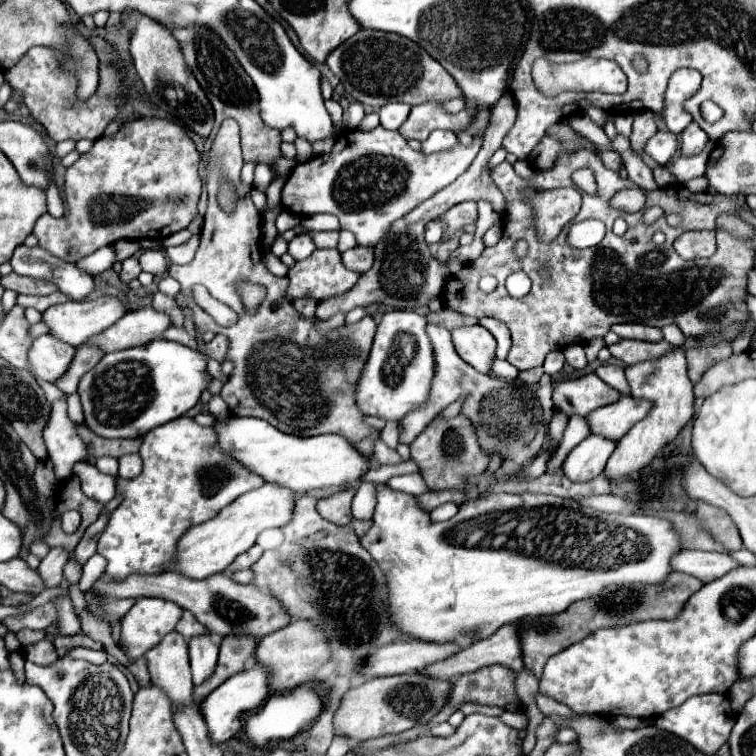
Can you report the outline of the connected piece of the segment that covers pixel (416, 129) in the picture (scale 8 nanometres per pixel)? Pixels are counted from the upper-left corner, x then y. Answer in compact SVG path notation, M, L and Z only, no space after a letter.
M429 101L429 103L411 107L407 121L397 131L405 139L425 141L429 137L429 133L435 129L449 129L449 131L457 133L457 131L465 129L469 123L471 123L469 109L457 113L457 115L451 115L451 113L445 113L437 101Z

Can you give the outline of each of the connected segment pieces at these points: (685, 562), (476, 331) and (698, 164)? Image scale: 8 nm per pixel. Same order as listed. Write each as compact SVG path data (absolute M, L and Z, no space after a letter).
M679 551L671 557L673 571L681 571L687 575L697 577L701 583L711 583L725 573L731 571L731 567L739 565L733 561L727 553L709 553L709 551Z
M459 327L453 331L453 345L459 357L475 367L479 373L489 373L495 359L495 339L493 335L481 327Z
M709 141L707 143L707 149L701 153L701 155L695 155L695 157L679 157L673 167L671 167L671 173L677 177L679 183L687 183L689 179L695 179L695 177L703 177L705 175L705 167L707 167L707 159L709 159L709 153L713 151L715 143Z

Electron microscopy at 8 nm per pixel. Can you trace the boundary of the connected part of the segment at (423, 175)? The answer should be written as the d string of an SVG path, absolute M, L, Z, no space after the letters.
M381 125L371 131L343 131L331 153L295 165L283 187L281 203L299 217L331 213L339 219L341 229L355 235L357 245L375 247L393 221L453 183L471 165L483 145L483 131L479 129L469 145L457 143L449 151L429 155L413 151L397 131L387 131Z

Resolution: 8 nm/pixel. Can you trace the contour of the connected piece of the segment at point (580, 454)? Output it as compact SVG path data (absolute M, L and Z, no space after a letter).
M589 435L563 461L563 473L571 481L591 481L605 471L605 463L615 451L615 441Z

